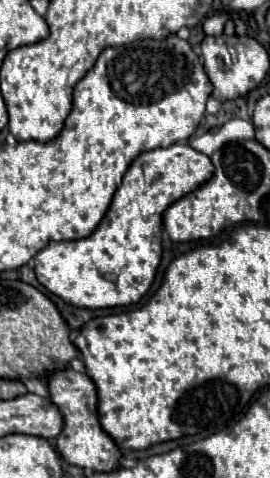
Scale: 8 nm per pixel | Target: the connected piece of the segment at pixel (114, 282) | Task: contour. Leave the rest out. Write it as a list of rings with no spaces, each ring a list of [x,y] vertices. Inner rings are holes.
[[[173,143],[169,147],[159,147],[151,151],[143,151],[127,169],[123,175],[123,183],[113,195],[111,207],[101,219],[99,227],[85,239],[79,241],[59,241],[49,243],[43,251],[39,251],[35,259],[35,275],[37,281],[51,291],[53,295],[61,297],[65,303],[85,309],[103,309],[103,307],[125,307],[137,303],[151,287],[157,265],[161,261],[161,215],[163,211],[175,203],[175,199],[181,199],[187,195],[187,191],[193,191],[199,187],[199,183],[205,183],[211,177],[211,159],[189,145]]]

